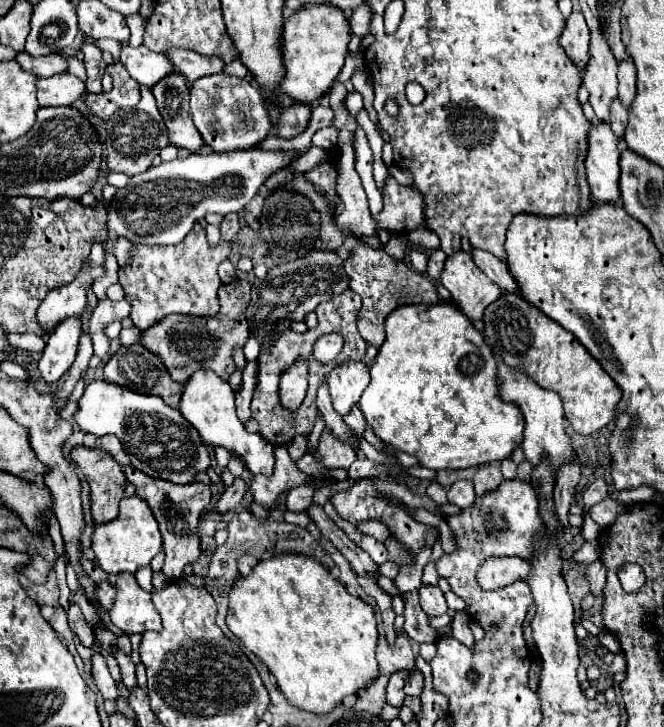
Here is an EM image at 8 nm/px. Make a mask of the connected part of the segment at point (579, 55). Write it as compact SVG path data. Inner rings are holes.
M571 13L565 21L565 29L559 39L569 59L583 71L589 59L589 27L581 13Z

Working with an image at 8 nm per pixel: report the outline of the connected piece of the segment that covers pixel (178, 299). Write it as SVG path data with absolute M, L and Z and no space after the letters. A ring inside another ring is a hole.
M195 225L185 241L169 247L159 245L133 245L133 263L119 269L119 283L125 291L125 299L131 303L131 319L135 327L145 331L161 321L165 315L181 313L195 317L213 317L219 311L217 289L221 279L217 267L229 257L231 243L221 241L217 247L209 247L205 229Z

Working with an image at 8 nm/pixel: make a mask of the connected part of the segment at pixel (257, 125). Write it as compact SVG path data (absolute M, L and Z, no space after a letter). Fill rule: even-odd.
M227 73L205 75L191 85L191 115L205 145L217 153L257 147L271 131L273 123L265 109L263 95L249 81Z

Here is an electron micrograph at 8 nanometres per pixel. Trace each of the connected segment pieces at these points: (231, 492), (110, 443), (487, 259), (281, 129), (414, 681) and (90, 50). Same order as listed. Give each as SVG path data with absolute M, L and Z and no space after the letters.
M235 479L235 483L221 495L221 499L217 503L217 515L225 517L229 511L233 511L239 505L239 501L243 499L245 489L247 489L245 481L243 479Z
M105 435L105 437L97 439L97 445L95 445L95 447L99 447L99 449L107 451L109 455L117 455L119 451L123 451L121 441L119 441L117 437L113 437L113 435Z
M471 249L471 257L473 257L475 265L477 265L485 275L489 275L491 281L495 281L501 289L517 291L517 283L515 283L515 279L509 275L507 265L505 265L501 259L497 259L497 257L481 251L481 249Z
M293 105L293 107L283 109L277 121L277 135L285 139L299 135L301 131L305 131L309 117L311 117L311 107L307 105Z
M411 669L409 681L405 683L405 693L419 697L421 695L421 689L423 689L423 673L419 669Z
M83 43L81 47L83 55L85 55L85 71L87 71L87 81L85 81L85 89L87 93L101 93L101 77L105 73L105 63L101 59L101 51L93 45L93 43Z

